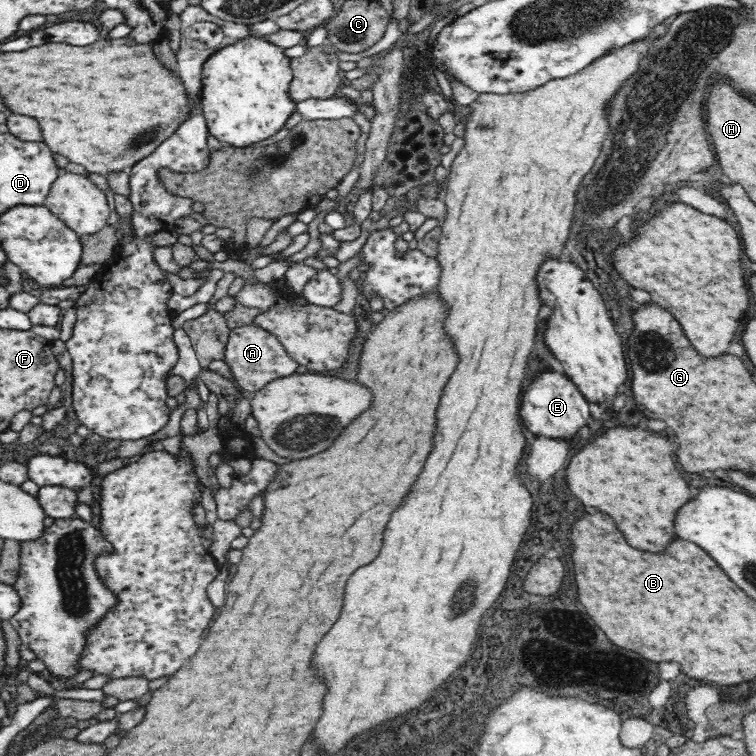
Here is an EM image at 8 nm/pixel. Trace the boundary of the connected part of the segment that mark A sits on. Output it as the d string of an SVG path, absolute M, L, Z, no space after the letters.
M254 323L230 330L224 360L240 388L248 393L263 389L274 379L294 374L299 366L293 358L288 356L287 350L275 334Z

